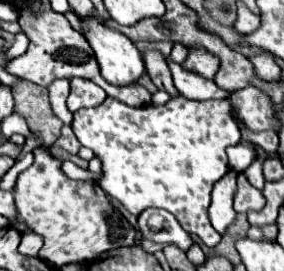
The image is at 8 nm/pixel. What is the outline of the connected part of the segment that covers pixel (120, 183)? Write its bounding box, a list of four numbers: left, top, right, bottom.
[71,96,241,246]

